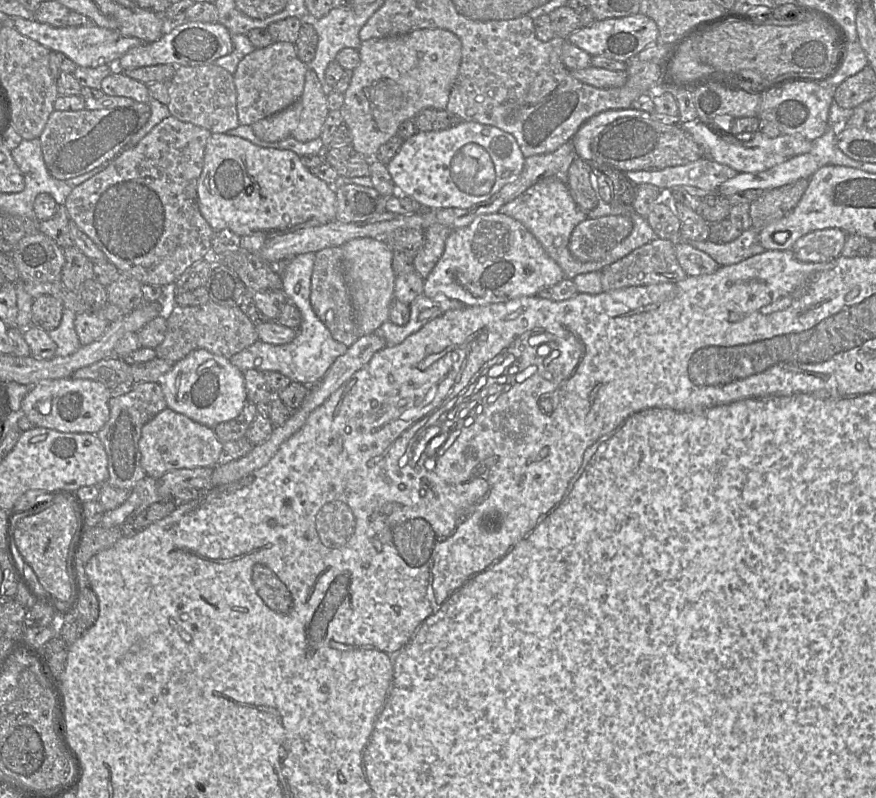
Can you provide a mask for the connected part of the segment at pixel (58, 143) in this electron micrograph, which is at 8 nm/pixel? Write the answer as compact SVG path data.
M135 101L131 106L96 110L54 110L39 137L44 161L49 173L58 180L67 181L111 162L130 139L149 120L149 103Z

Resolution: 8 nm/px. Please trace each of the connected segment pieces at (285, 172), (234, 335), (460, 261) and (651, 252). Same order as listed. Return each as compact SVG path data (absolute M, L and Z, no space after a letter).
M212 133L197 185L199 209L215 232L229 229L243 237L273 235L335 221L336 189L307 168L291 150L260 147L229 133Z
M213 301L198 306L168 304L165 317L165 339L155 348L155 352L158 358L170 362L177 362L197 349L205 349L229 359L259 340L256 325L239 306L223 306Z
M501 212L476 217L468 226L453 230L444 253L424 282L423 295L446 297L465 306L502 303L522 296L535 296L545 287L565 279L561 267L545 252L539 241L518 220Z
M658 238L635 250L624 258L606 266L601 271L604 291L612 291L634 286L647 286L660 283L676 283L688 277L678 262L675 242Z

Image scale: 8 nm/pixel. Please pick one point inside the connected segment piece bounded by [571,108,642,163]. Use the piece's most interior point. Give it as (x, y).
(583, 139)

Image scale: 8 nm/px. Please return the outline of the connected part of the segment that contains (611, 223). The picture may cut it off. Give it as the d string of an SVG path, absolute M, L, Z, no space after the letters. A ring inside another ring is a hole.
M629 215L587 218L574 229L569 250L581 262L599 261L625 240L632 230L633 221Z

